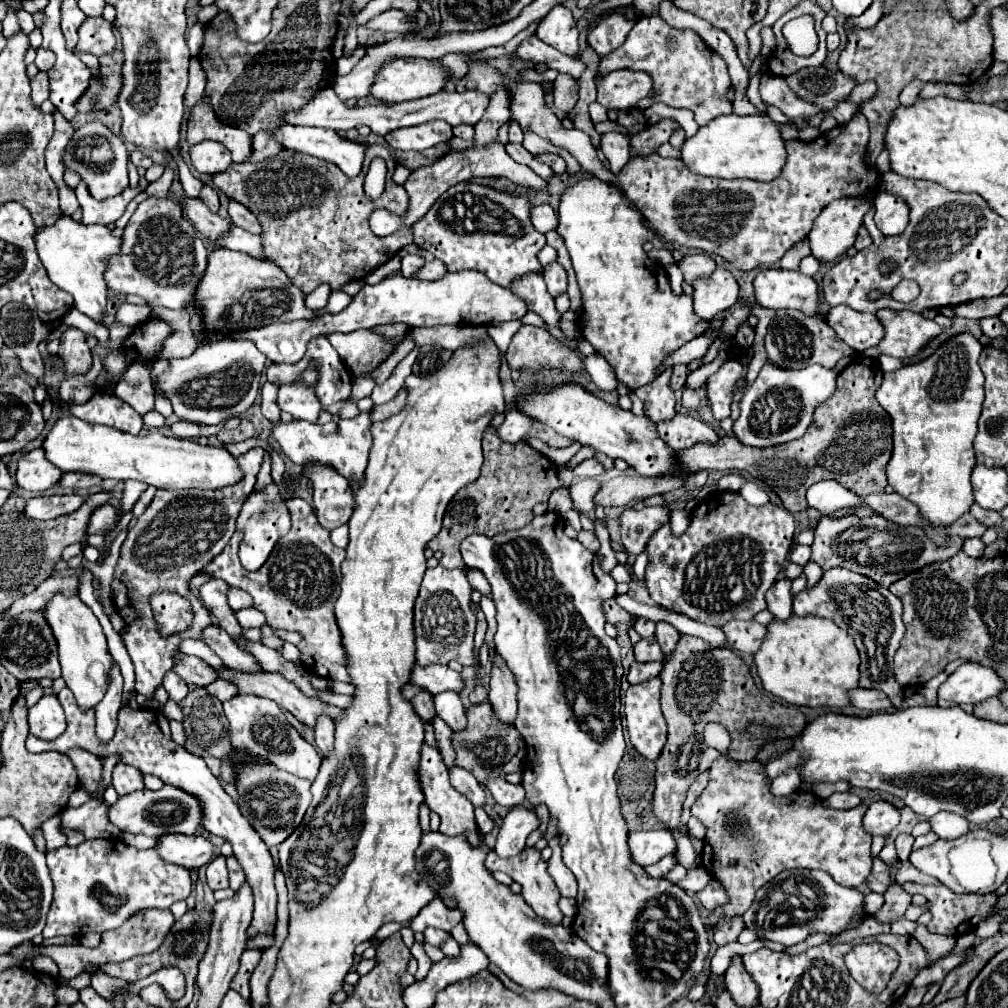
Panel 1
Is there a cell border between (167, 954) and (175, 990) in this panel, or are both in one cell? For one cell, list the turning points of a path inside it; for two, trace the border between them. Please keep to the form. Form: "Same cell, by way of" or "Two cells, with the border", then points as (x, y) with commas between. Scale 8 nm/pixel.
Two cells, with the border (128, 982), (136, 982), (163, 968), (177, 967), (185, 977), (185, 993), (181, 999), (174, 1001)

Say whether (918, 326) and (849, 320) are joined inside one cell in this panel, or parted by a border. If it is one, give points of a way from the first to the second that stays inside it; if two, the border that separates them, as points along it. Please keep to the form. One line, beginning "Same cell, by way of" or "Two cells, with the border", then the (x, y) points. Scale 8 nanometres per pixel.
Two cells, with the border (860, 355), (861, 352), (868, 350), (870, 347), (875, 347), (883, 339), (884, 328), (882, 327), (879, 318), (876, 317), (876, 314)

